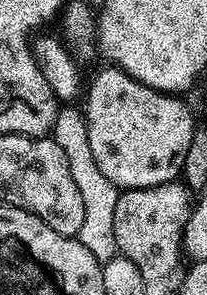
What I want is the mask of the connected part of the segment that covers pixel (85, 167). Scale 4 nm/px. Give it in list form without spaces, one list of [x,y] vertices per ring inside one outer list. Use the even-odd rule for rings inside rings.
[[[63,105],[56,110],[53,137],[57,145],[69,157],[69,173],[73,173],[73,181],[77,184],[77,190],[81,192],[81,201],[85,204],[85,219],[81,221],[81,229],[78,239],[93,257],[105,264],[117,253],[115,250],[115,238],[113,237],[113,212],[117,209],[121,191],[115,186],[101,169],[97,169],[97,161],[93,161],[93,149],[89,149],[89,133],[87,132],[87,116],[75,105]]]

